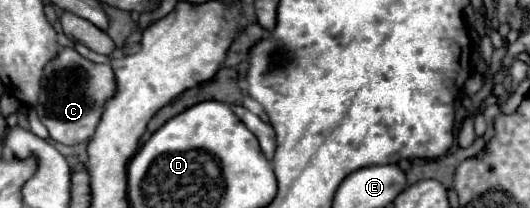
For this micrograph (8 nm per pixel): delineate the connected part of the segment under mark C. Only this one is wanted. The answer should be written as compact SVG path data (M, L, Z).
M59 47L57 55L43 67L39 83L39 103L31 109L47 127L51 139L63 145L77 145L91 139L101 121L105 103L117 93L117 81L111 65L93 63L71 47Z

